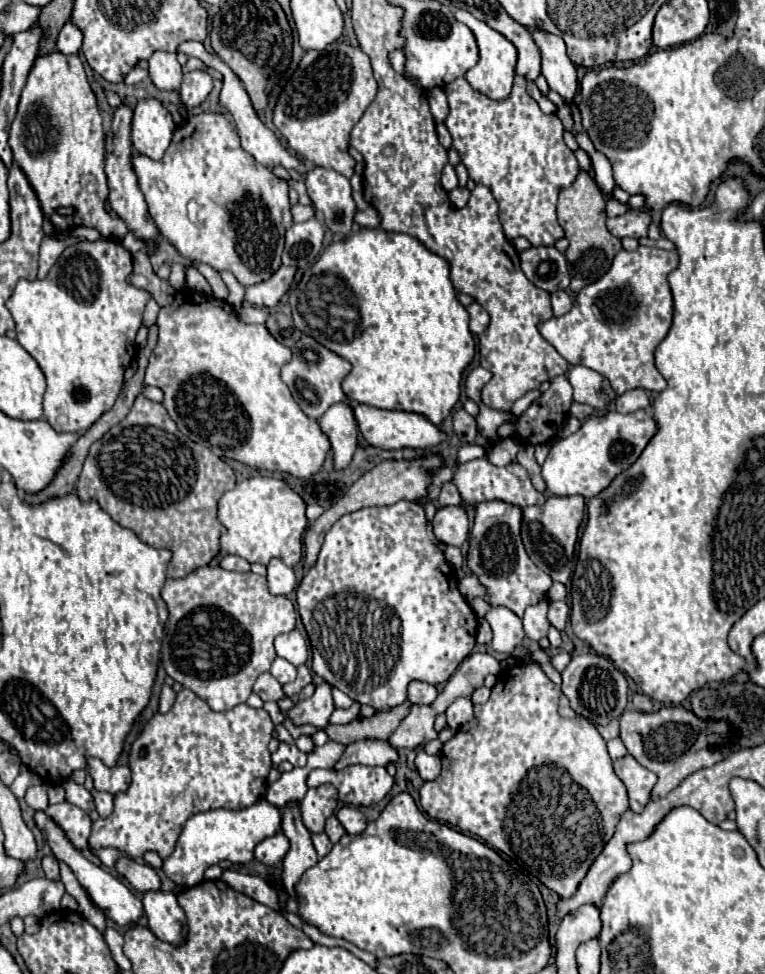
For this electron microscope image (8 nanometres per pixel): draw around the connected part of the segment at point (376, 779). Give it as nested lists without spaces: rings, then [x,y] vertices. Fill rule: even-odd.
[[[362,764],[348,766],[340,772],[312,770],[308,774],[308,788],[316,788],[326,782],[336,786],[340,802],[350,806],[372,806],[390,792],[394,778],[386,772],[386,768]]]

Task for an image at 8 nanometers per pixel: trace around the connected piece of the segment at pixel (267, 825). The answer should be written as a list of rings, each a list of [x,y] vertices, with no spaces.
[[[266,798],[244,810],[210,810],[194,814],[186,824],[176,842],[176,850],[164,860],[164,874],[178,886],[196,886],[204,878],[204,870],[222,860],[244,864],[254,858],[254,848],[264,838],[282,832],[280,810]]]

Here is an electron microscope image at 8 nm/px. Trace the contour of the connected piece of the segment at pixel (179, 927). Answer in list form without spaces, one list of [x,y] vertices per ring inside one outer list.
[[[150,890],[142,894],[144,914],[148,918],[150,930],[166,942],[182,944],[188,932],[184,910],[176,902],[176,894]]]

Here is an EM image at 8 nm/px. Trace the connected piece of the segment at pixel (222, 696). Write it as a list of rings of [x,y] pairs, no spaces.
[[[204,566],[186,578],[166,580],[162,598],[170,614],[162,642],[162,666],[170,678],[208,702],[214,712],[232,710],[248,700],[256,678],[262,672],[268,672],[276,658],[276,636],[296,628],[296,610],[292,602],[286,596],[272,596],[268,592],[266,578],[252,572],[242,574],[222,570],[220,566]]]

